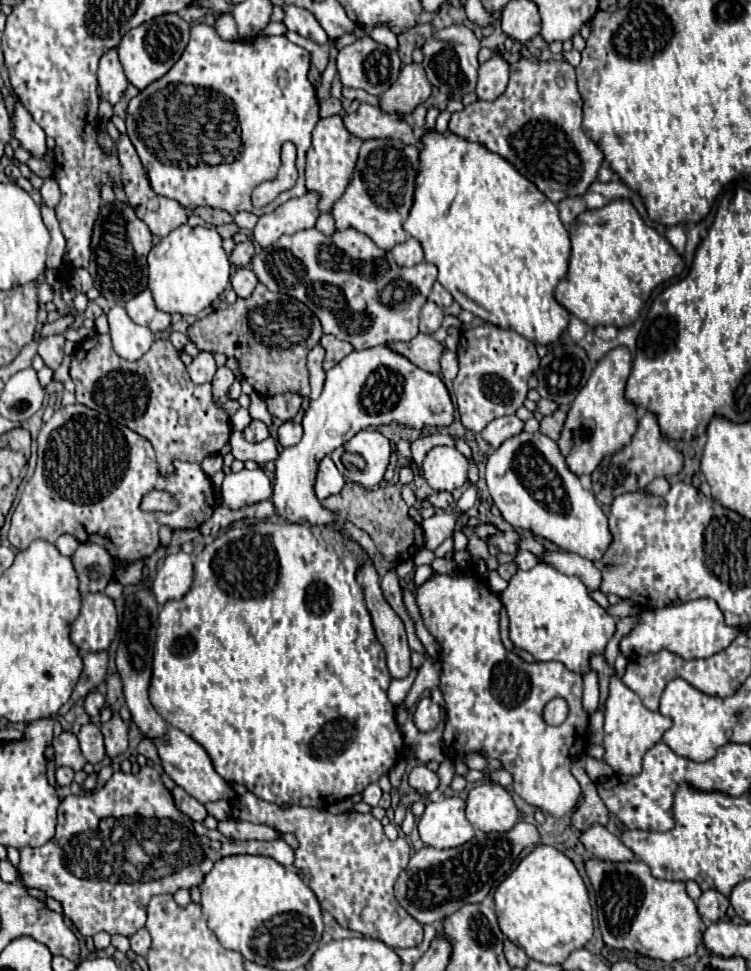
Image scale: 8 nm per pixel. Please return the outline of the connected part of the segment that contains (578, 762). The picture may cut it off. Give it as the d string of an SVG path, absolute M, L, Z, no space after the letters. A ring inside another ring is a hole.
M580 756L572 762L572 774L580 782L582 792L584 792L584 804L572 814L572 824L580 832L588 830L594 824L606 826L606 822L610 820L610 812L604 806L604 802L600 800L600 796L596 792L596 784L588 778L588 774L584 770L584 764L586 764L586 756Z

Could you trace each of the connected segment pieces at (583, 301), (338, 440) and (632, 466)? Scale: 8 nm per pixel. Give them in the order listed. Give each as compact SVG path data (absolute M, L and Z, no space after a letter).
M612 200L598 210L586 210L584 214L580 214L576 218L574 228L570 230L570 242L572 242L572 252L570 252L568 274L556 286L554 296L558 304L562 304L572 316L580 318L590 328L630 326L638 318L642 304L649 299L654 288L674 278L676 272L684 270L684 260L680 258L680 254L672 248L672 244L664 236L660 236L654 228L644 224L644 220L638 216L630 200Z
M388 344L368 350L354 350L326 372L324 390L318 400L312 400L302 426L304 436L296 446L284 448L276 458L276 478L272 502L276 514L290 524L324 524L344 534L338 514L324 508L314 494L314 480L318 462L324 454L348 442L358 430L368 426L382 426L398 422L412 428L422 426L450 426L454 420L454 406L440 376L430 374L412 364Z
M646 412L638 424L638 430L628 446L604 460L592 474L592 490L600 504L612 504L612 500L626 492L638 492L638 488L648 486L654 478L676 476L682 470L684 456L672 448L660 434L658 420L652 412Z

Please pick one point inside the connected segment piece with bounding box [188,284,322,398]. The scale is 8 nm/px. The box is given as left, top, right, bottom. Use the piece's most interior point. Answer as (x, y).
(270, 339)

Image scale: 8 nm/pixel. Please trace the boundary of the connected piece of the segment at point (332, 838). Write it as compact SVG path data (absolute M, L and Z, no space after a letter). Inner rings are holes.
M246 792L232 800L232 818L234 820L248 820L254 824L268 824L276 830L288 830L296 834L300 846L296 850L296 868L302 878L308 880L308 886L314 890L322 910L330 912L340 926L356 930L368 938L382 940L390 948L410 948L418 946L422 942L422 926L398 904L394 898L394 882L398 874L408 866L410 858L410 846L406 838L398 836L396 840L388 840L384 836L380 820L376 820L372 814L360 814L360 812L344 812L344 814L330 814L326 810L318 808L302 808L302 806L290 806L288 810L282 810L280 806L266 802L252 792Z

